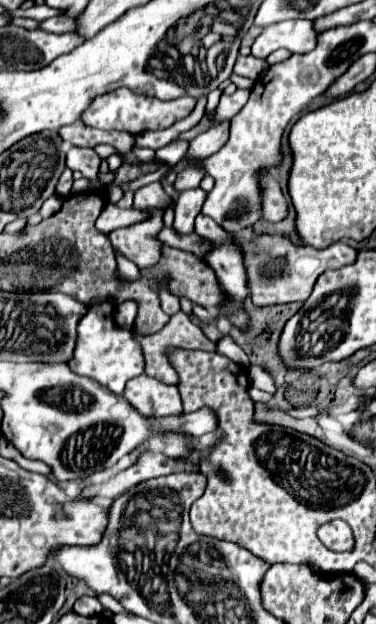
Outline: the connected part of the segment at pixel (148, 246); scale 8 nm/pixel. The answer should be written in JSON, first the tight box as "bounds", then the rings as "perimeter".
{"bounds":[107,209,163,269],"perimeter":[[[163,209],[143,211],[149,213],[145,221],[115,229],[107,235],[115,253],[133,261],[139,269],[147,269],[159,261],[159,245],[163,245],[163,241],[159,241],[159,231],[163,229]]]}

